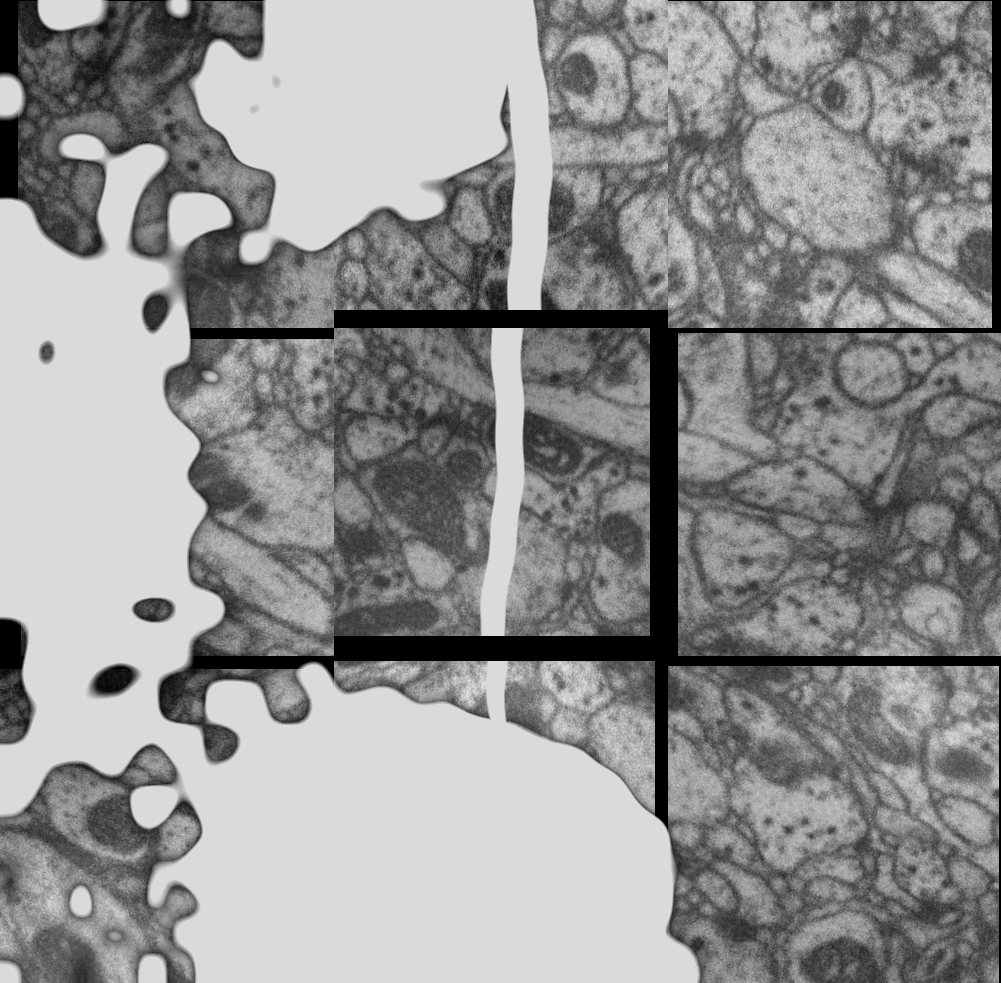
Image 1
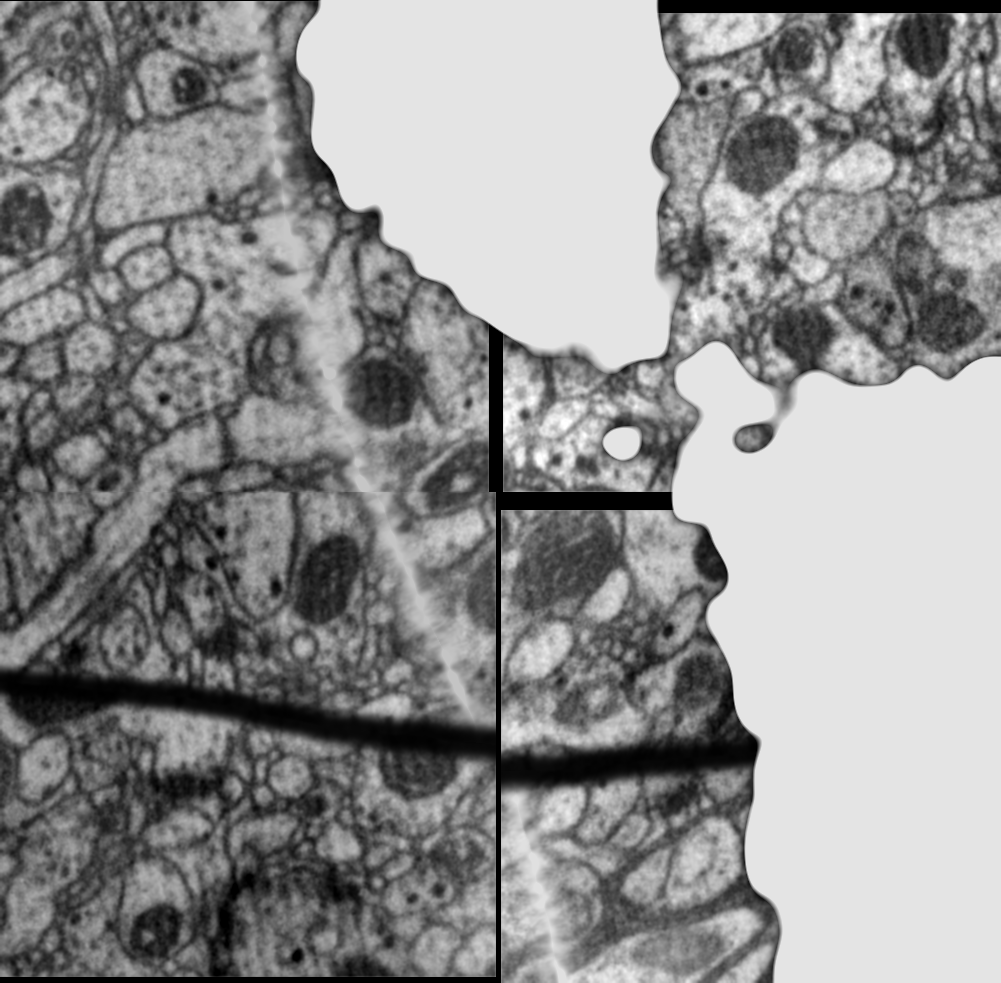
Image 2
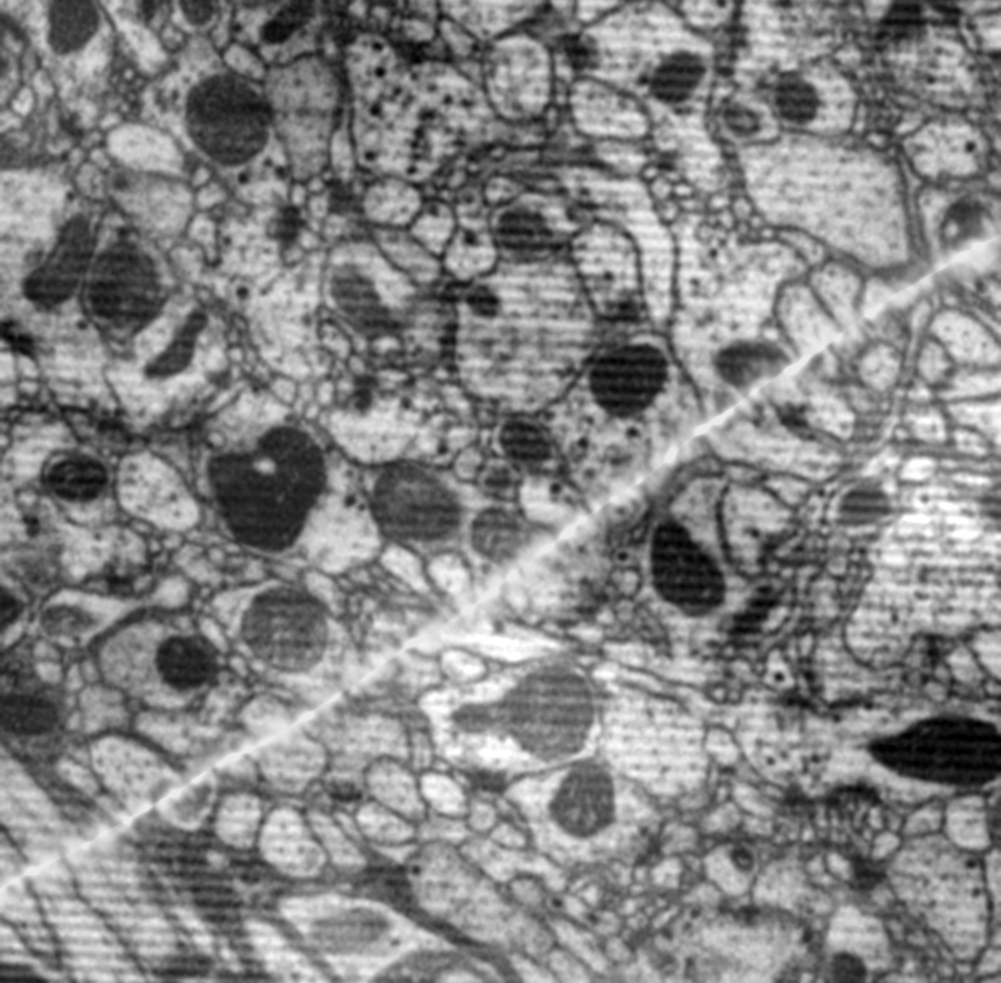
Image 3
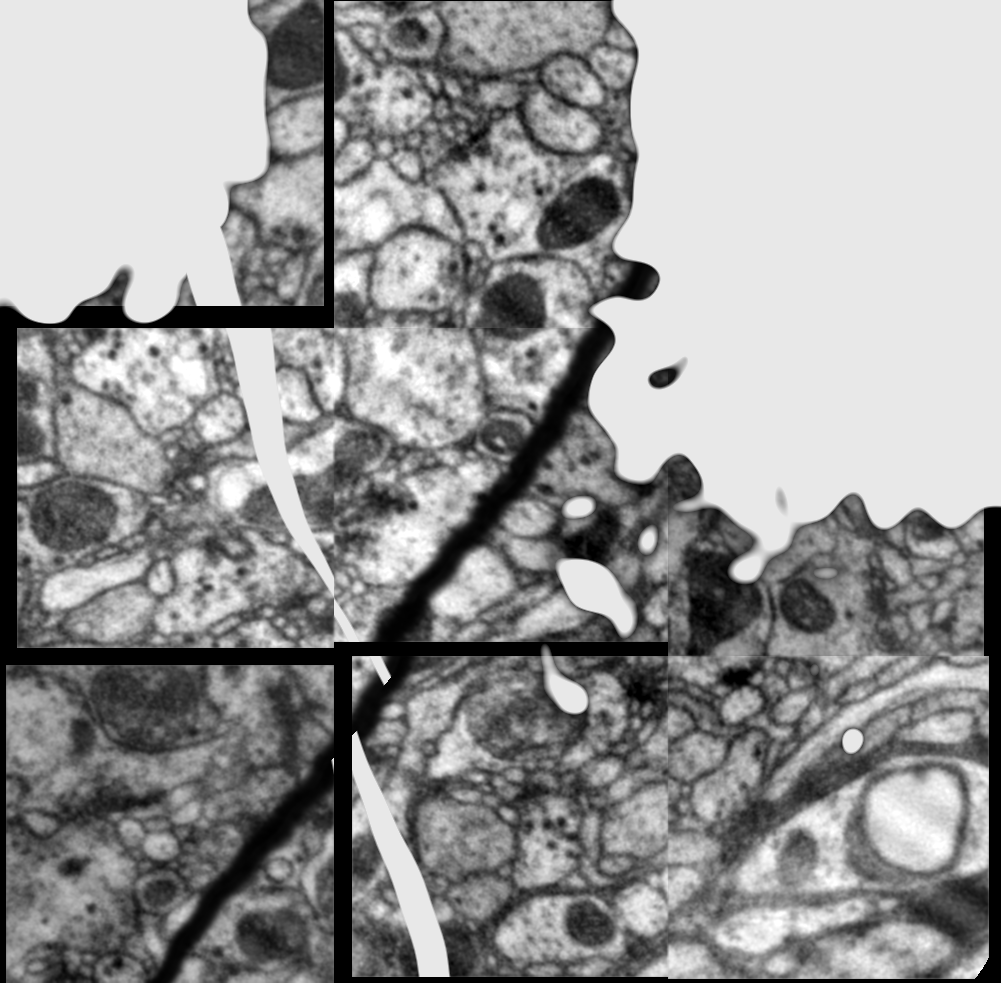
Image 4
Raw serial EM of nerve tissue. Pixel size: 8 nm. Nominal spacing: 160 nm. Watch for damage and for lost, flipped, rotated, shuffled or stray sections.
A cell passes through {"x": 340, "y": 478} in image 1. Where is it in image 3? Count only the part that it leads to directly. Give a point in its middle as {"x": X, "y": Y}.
{"x": 405, "y": 565}

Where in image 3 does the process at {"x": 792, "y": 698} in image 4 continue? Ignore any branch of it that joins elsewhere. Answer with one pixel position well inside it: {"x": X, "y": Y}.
{"x": 453, "y": 831}

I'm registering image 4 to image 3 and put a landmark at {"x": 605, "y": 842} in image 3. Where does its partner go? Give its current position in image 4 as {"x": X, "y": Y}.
{"x": 849, "y": 622}

